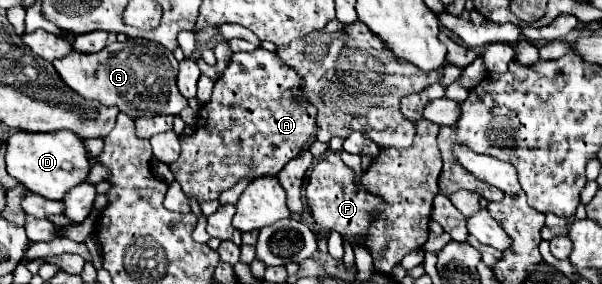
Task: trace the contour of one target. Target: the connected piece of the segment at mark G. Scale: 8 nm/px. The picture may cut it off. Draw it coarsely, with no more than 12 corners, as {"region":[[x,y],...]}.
{"region":[[150,40],[56,60],[86,100],[178,114],[178,62]]}

